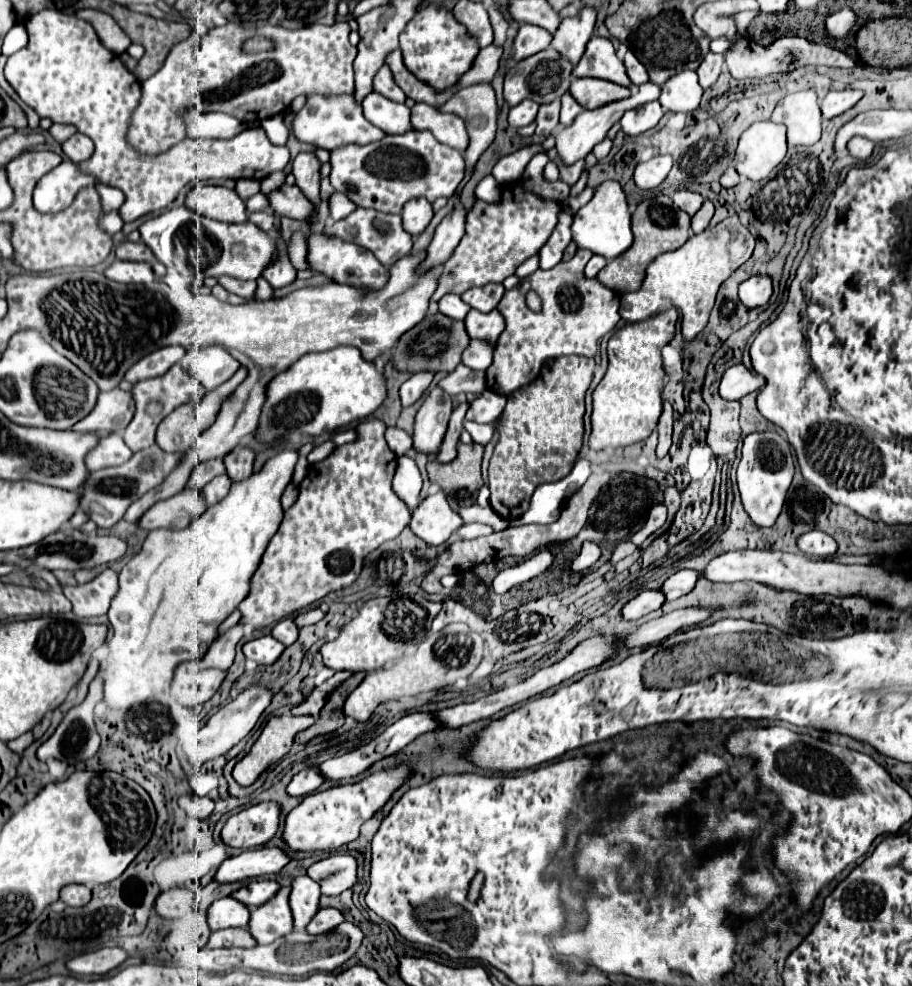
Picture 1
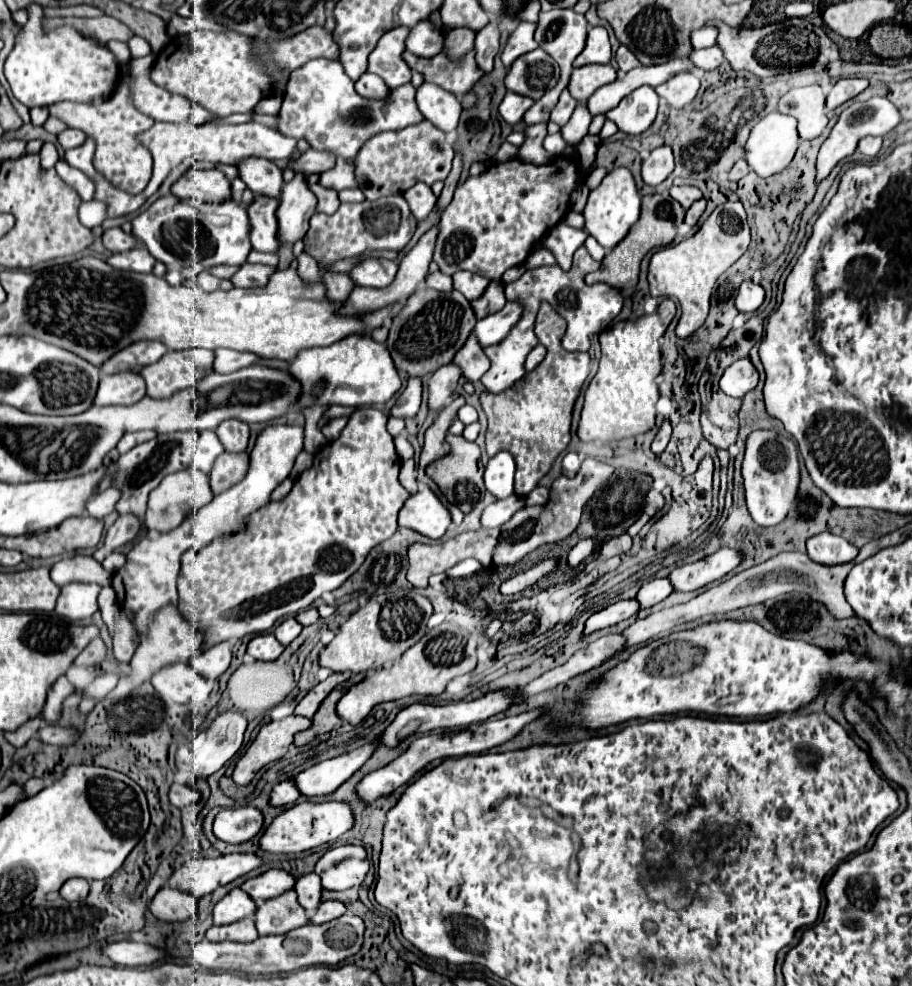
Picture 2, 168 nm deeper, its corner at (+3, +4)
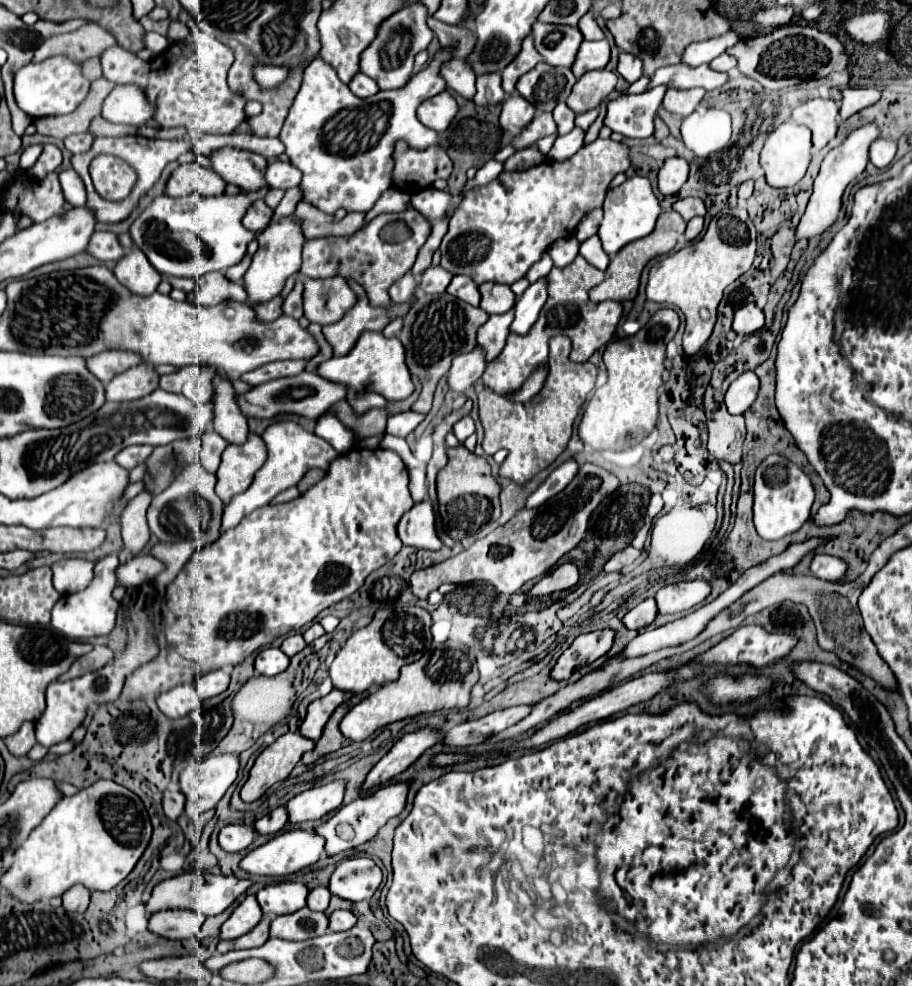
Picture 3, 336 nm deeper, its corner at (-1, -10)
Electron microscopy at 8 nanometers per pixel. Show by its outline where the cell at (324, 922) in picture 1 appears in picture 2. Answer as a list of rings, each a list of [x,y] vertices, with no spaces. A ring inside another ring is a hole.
[[[324,901],[320,903],[320,907],[316,909],[316,913],[310,917],[310,923],[314,925],[322,925],[322,923],[328,923],[332,919],[338,919],[346,913],[346,907],[340,903],[340,901]]]

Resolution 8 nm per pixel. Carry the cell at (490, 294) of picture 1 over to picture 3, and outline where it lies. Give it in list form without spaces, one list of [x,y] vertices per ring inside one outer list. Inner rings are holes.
[[[454,275],[446,291],[450,295],[454,295],[454,297],[466,301],[466,303],[470,303],[472,307],[478,307],[478,303],[480,303],[478,285],[470,277],[466,277],[466,275]]]

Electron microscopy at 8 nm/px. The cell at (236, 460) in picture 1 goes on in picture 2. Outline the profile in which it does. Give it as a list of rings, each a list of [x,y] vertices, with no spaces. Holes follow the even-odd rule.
[[[224,421],[216,429],[216,435],[222,441],[224,451],[228,451],[228,453],[246,451],[246,445],[248,445],[248,439],[250,439],[248,425],[242,423],[242,421]]]

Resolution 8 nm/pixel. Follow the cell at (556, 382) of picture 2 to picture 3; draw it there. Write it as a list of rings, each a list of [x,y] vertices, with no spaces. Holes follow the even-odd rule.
[[[558,335],[552,339],[552,355],[550,355],[550,375],[542,387],[542,391],[528,403],[514,403],[504,399],[502,395],[484,387],[478,393],[480,405],[480,421],[484,427],[482,447],[488,455],[494,455],[498,449],[508,449],[508,457],[500,465],[500,477],[508,477],[516,483],[526,483],[538,471],[546,469],[568,445],[572,435],[574,419],[590,393],[596,381],[596,365],[572,363],[568,359],[570,339]]]

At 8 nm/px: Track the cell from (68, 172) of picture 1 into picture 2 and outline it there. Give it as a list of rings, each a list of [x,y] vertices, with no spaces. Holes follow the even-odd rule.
[[[44,143],[42,151],[40,151],[40,157],[42,157],[42,169],[44,169],[44,171],[56,167],[56,163],[60,161],[58,151],[56,151],[56,147],[54,147],[52,143]]]

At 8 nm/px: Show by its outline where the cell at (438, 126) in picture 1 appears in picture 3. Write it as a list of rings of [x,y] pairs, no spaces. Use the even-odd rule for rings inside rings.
[[[442,91],[442,93],[438,93],[438,95],[434,95],[434,97],[420,103],[418,119],[426,127],[442,133],[452,123],[456,111],[458,111],[458,105],[452,99],[452,95],[448,91]]]

